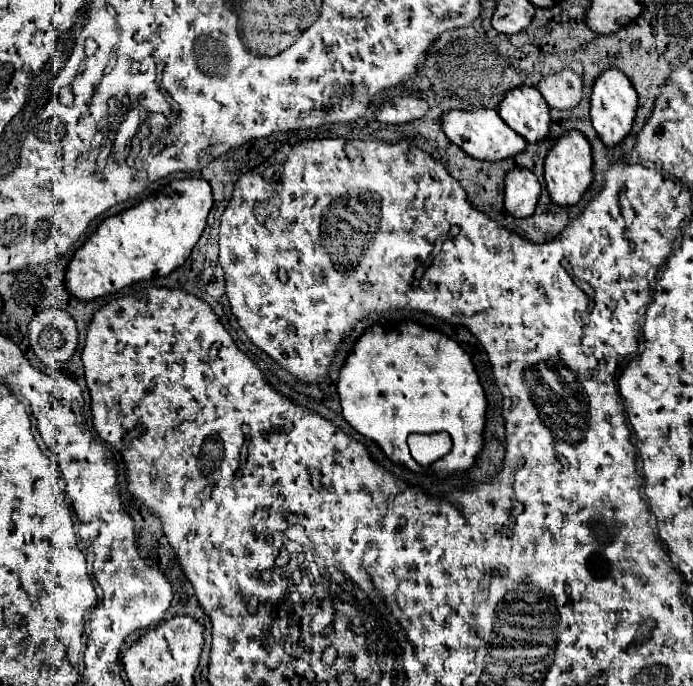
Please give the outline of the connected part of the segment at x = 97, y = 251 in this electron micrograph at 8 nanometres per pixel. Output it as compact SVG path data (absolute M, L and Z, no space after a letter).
M187 178L187 180L175 180L159 194L143 200L141 204L117 214L109 216L101 222L95 234L89 236L89 240L75 252L67 266L65 274L65 286L67 292L83 302L121 292L125 286L131 286L141 280L151 280L155 276L169 276L173 270L185 264L185 260L191 256L191 250L195 248L201 232L207 224L207 214L213 206L213 194L207 180L201 178Z

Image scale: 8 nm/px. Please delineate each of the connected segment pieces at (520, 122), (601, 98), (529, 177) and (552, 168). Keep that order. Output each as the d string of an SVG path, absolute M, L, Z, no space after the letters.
M515 88L501 102L499 116L527 142L535 144L549 136L551 108L537 88Z
M607 70L603 72L591 90L591 120L593 126L599 134L599 138L603 140L605 146L617 146L619 142L623 142L631 128L633 128L633 120L637 114L637 92L633 88L633 84L629 82L629 78L619 72L619 70Z
M515 168L505 176L505 208L513 218L531 216L539 194L541 186L531 170Z
M571 130L567 134L563 134L555 146L549 150L547 158L545 158L545 184L547 184L547 192L551 196L551 200L555 204L561 206L573 206L577 204L583 194L589 190L593 182L593 154L591 154L591 144L587 142L587 138L577 132Z

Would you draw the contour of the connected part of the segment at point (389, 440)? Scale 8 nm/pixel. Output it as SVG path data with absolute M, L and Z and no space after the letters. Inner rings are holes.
M415 322L397 324L385 332L373 326L365 332L349 354L337 380L337 392L343 408L343 418L373 440L383 454L411 472L421 472L421 466L409 456L407 436L411 432L449 432L453 450L435 462L435 476L447 478L473 468L483 450L487 398L469 354L441 332L423 328Z

